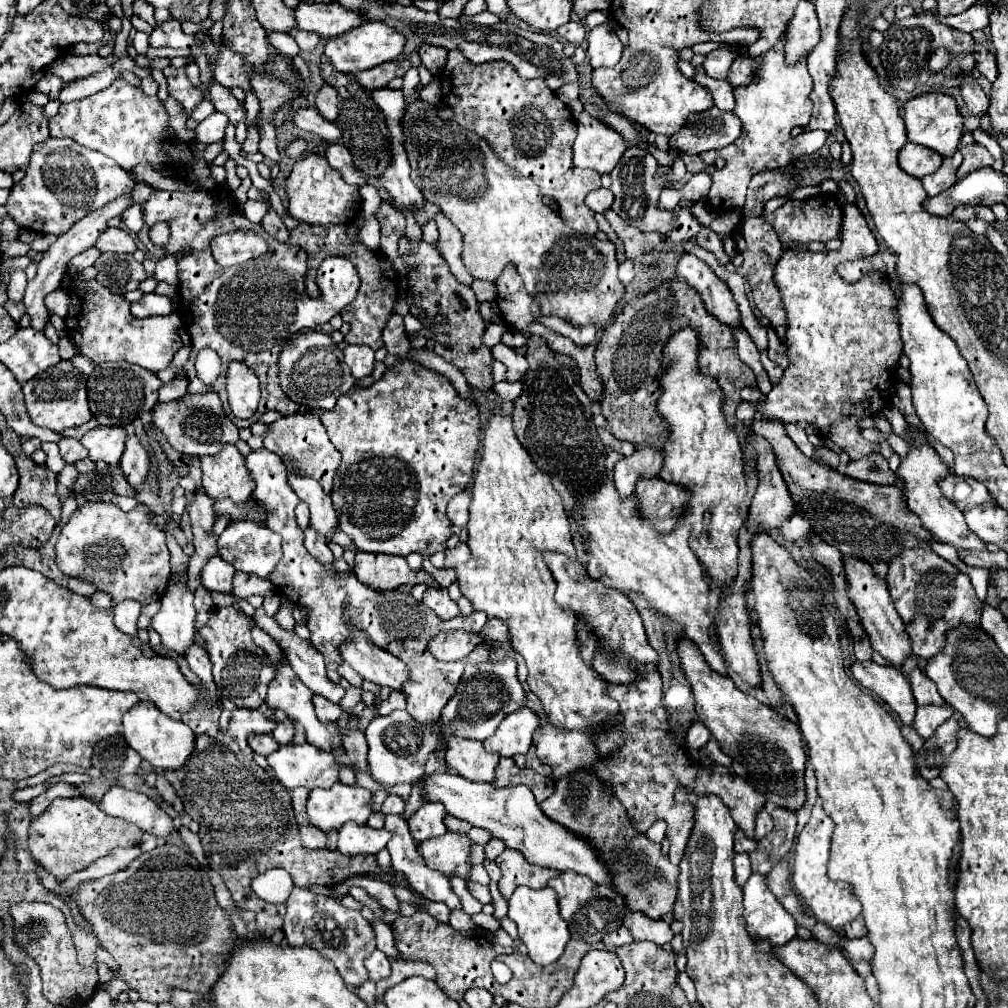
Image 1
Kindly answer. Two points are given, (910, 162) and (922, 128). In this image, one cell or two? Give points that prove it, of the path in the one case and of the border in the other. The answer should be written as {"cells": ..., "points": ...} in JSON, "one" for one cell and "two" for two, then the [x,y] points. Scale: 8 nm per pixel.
{"cells":"two","points":[[908,141],[921,146],[926,146],[927,148],[934,150],[935,152],[937,152],[937,154],[940,154],[944,158]]}

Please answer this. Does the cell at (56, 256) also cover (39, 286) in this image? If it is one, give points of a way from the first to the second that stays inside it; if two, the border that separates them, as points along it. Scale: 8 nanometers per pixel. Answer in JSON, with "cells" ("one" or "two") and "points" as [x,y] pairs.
{"cells":"one","points":[[38,283]]}

